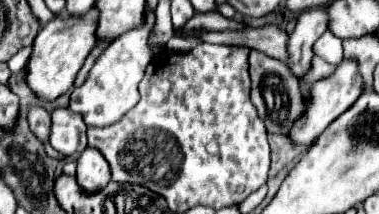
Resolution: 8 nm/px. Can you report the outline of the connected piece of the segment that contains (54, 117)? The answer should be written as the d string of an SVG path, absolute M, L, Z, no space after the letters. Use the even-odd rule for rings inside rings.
M55 109L51 113L51 121L53 121L53 125L51 125L49 143L55 151L59 151L65 157L75 157L87 147L87 125L85 125L81 113L73 113L71 109Z

